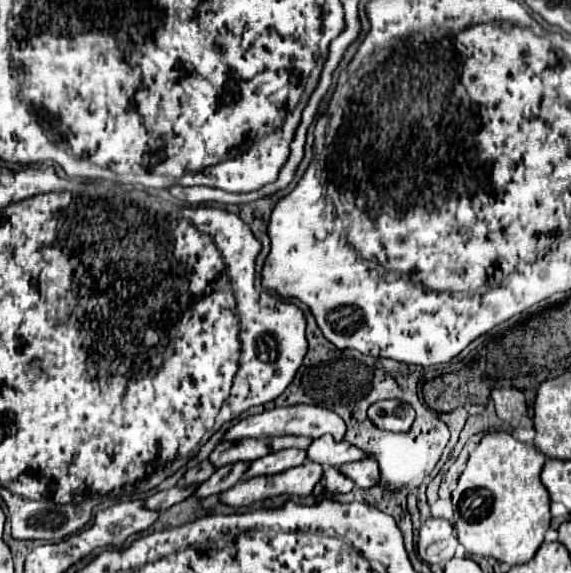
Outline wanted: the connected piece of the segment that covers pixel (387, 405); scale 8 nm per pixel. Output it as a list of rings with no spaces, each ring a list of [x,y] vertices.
[[[380,400],[368,408],[372,422],[390,432],[408,432],[414,422],[414,408],[402,400]]]

